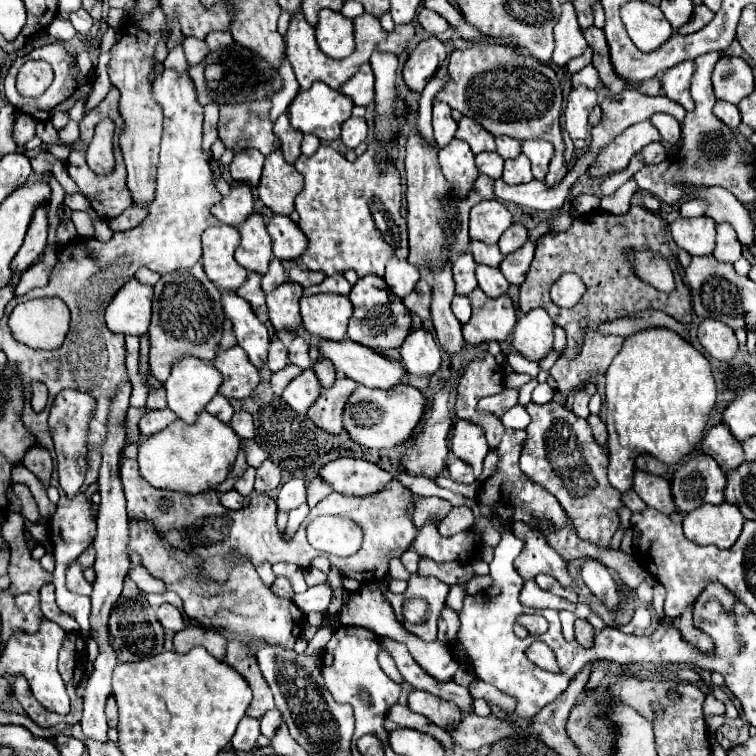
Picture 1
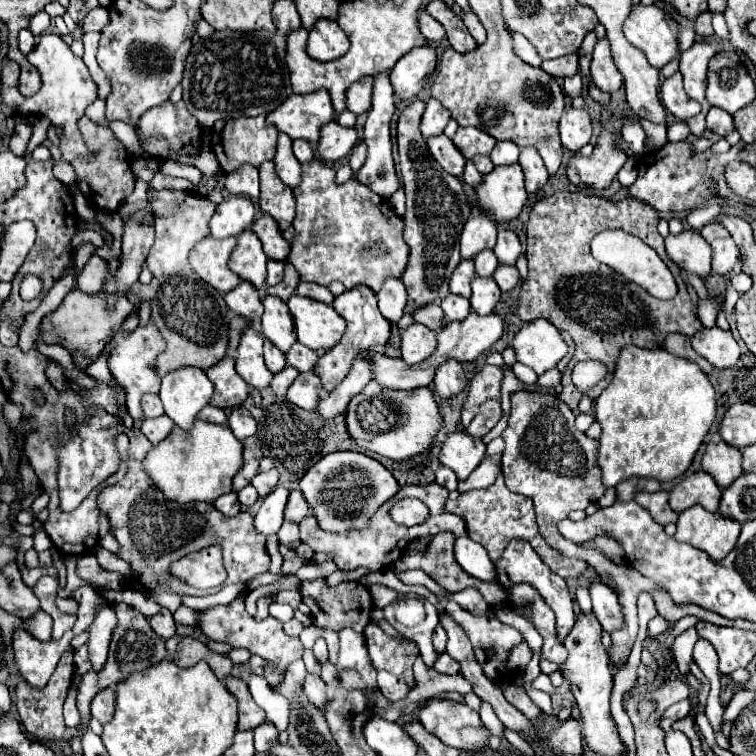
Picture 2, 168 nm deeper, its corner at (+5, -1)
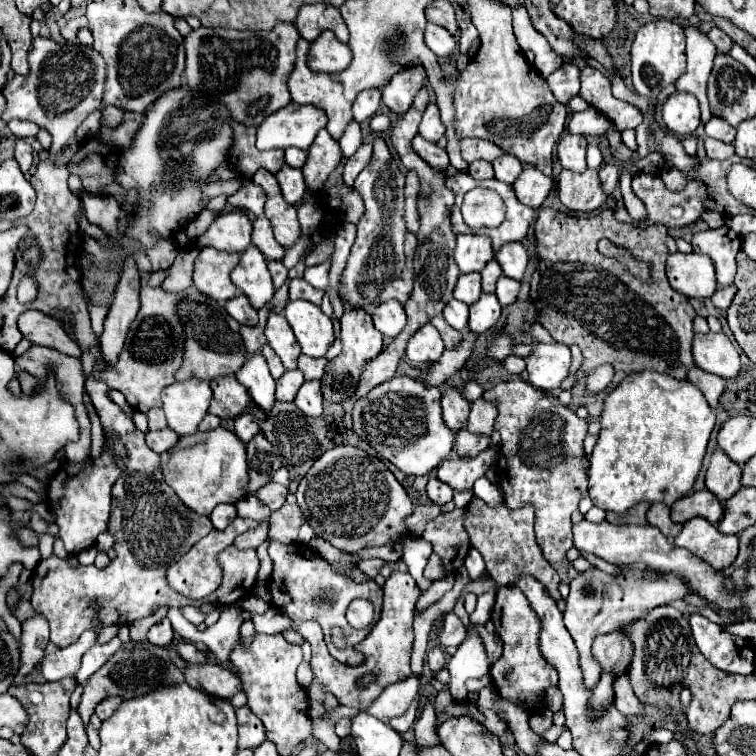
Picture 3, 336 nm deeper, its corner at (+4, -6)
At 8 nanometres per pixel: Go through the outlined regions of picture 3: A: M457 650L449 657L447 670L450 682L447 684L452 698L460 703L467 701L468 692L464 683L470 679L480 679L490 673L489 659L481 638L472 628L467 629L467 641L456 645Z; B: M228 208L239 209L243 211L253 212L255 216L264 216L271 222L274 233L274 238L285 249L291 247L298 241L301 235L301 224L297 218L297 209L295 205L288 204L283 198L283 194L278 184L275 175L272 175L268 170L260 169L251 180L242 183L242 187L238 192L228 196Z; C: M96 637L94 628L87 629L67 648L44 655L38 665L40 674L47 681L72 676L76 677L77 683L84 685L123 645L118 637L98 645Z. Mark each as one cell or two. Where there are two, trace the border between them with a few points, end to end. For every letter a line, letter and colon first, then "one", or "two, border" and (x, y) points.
A: one
B: two, border (251, 180), (261, 188), (266, 196), (262, 208), (263, 215)
C: two, border (97, 644), (92, 645), (82, 654), (80, 665), (74, 673), (75, 676)

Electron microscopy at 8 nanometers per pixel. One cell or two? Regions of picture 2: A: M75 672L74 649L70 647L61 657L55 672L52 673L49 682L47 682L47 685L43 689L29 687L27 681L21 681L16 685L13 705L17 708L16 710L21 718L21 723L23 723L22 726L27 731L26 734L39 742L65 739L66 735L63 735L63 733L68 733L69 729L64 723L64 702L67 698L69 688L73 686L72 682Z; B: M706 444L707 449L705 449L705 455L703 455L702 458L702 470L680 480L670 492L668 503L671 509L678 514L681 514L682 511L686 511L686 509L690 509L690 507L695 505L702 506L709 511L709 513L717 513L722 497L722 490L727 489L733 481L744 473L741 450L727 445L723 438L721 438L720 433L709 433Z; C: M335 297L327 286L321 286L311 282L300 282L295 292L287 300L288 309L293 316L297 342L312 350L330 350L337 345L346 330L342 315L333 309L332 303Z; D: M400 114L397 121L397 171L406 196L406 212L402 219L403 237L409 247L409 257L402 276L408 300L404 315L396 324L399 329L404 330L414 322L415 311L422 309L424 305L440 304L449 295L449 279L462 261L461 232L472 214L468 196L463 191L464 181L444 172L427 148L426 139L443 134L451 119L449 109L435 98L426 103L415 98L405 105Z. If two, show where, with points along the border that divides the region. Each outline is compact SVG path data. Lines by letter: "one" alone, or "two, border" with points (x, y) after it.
A: one
B: two, border (702, 470), (712, 478), (721, 490)
C: two, border (294, 294), (309, 296), (331, 305)
D: two, border (426, 103), (419, 124), (420, 134), (425, 139)

